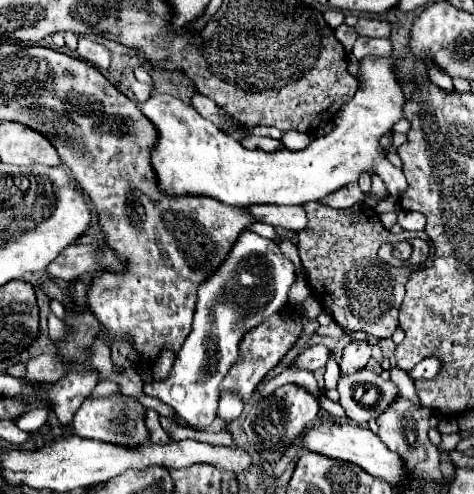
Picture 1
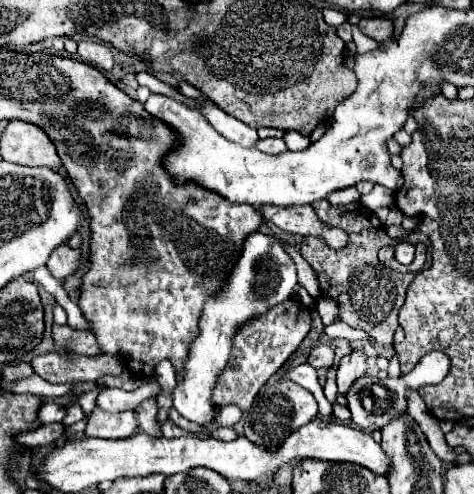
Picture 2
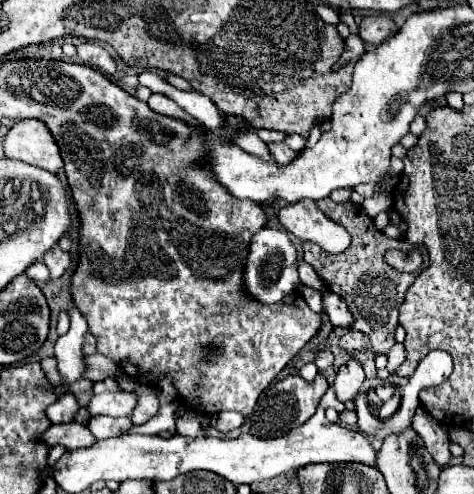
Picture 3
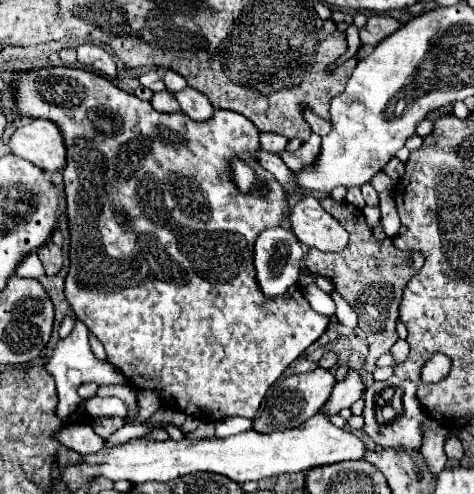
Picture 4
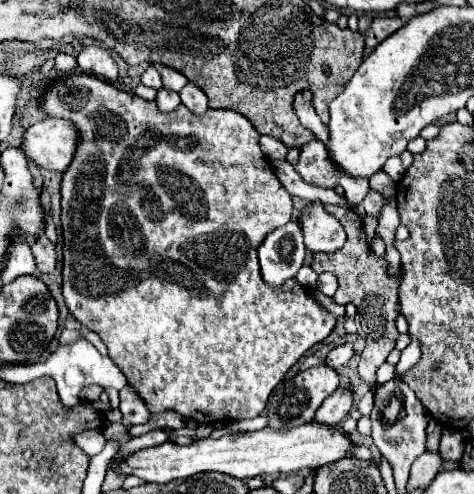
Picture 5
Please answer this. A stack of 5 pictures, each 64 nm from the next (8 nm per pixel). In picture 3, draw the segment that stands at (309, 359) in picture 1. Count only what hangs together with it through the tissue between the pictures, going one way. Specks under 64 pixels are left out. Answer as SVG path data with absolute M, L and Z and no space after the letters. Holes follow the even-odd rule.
M322 350L322 352L316 356L316 360L314 360L314 364L318 366L320 372L324 372L326 368L330 368L332 362L334 362L334 354L332 354L330 350Z

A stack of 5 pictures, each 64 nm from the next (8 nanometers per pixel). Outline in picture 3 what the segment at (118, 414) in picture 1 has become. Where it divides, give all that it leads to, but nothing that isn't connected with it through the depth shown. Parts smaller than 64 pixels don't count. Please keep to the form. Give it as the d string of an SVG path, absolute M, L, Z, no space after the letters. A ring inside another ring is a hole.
M92 416L88 422L88 428L96 438L122 436L130 426L132 426L130 418L112 418L112 416Z

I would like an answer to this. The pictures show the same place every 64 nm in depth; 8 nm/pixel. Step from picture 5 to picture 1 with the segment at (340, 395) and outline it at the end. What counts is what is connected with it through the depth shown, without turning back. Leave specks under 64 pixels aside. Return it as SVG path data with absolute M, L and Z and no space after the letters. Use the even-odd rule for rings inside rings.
M350 342L344 348L342 360L340 360L342 376L354 374L354 372L366 368L368 360L370 360L370 344L368 342Z

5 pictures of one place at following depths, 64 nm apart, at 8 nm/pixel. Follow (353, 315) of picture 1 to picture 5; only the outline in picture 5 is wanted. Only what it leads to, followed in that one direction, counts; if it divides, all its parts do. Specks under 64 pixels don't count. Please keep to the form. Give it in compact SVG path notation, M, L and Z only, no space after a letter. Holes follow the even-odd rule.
M324 204L324 210L328 214L336 216L342 222L342 226L348 232L348 240L334 254L314 256L310 266L318 274L326 272L326 270L336 274L338 290L332 296L332 300L336 304L352 302L358 308L358 314L360 314L360 320L362 320L362 330L366 334L366 348L364 348L364 352L360 356L358 372L360 372L360 378L368 386L374 386L376 384L378 366L382 366L386 362L388 354L396 346L396 338L398 338L396 316L398 316L398 284L400 282L392 280L388 276L388 272L386 272L386 258L374 258L374 254L366 252L366 236L364 236L364 228L362 228L360 216L356 216L352 210L346 210L346 208L340 208L340 206L332 206L332 204Z

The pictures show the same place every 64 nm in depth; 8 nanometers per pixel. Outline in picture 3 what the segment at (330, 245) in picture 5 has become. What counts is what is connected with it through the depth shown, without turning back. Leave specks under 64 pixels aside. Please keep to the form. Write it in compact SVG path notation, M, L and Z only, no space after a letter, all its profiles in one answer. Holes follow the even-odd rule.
M314 200L288 204L278 212L280 224L298 236L302 242L314 242L330 254L340 254L350 244L350 234L344 226L320 212Z

